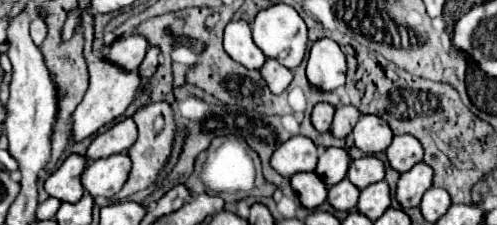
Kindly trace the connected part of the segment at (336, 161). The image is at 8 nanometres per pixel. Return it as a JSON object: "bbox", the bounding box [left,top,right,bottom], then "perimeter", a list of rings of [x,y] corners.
{"bbox":[314,147,350,187],"perimeter":[[[328,147],[320,153],[318,157],[318,165],[314,169],[314,173],[330,187],[340,183],[350,167],[350,157],[344,149],[336,149],[336,147]]]}

